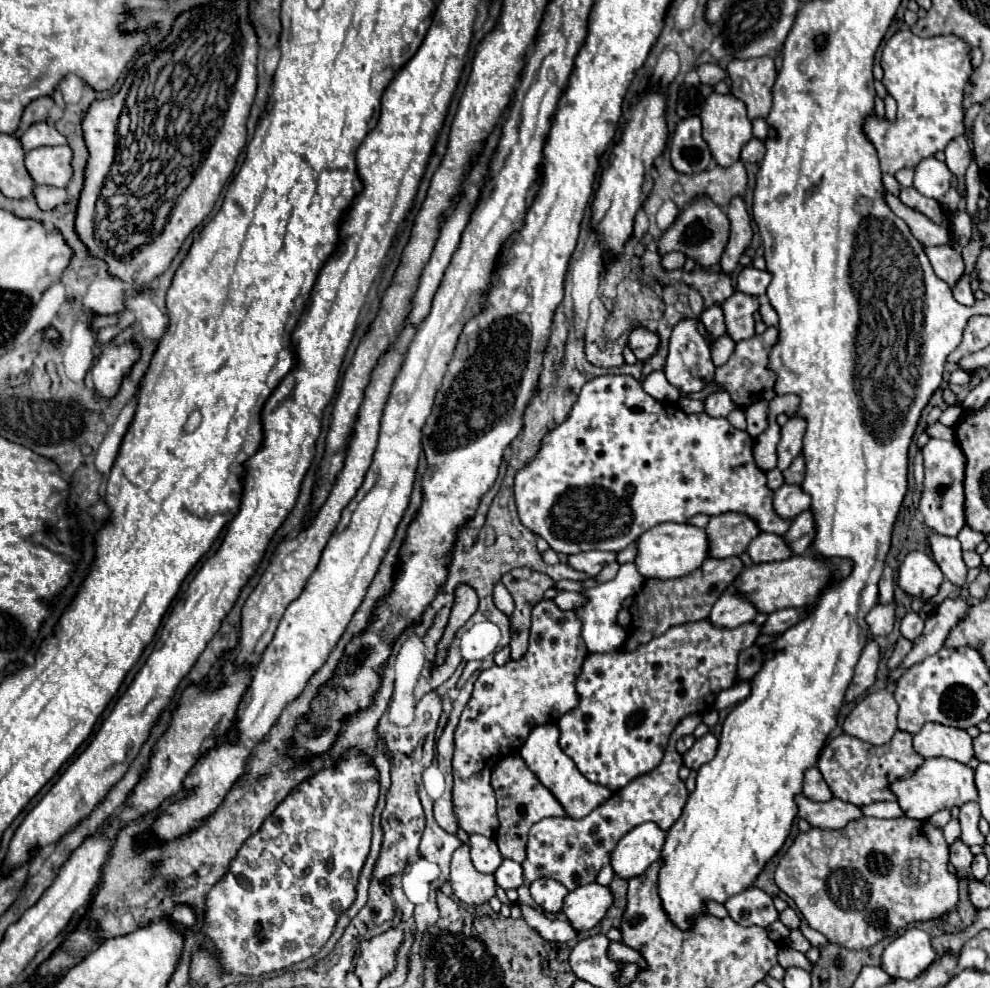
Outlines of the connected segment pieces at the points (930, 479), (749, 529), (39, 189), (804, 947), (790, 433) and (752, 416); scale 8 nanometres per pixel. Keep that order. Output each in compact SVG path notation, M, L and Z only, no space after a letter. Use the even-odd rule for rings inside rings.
M931 438L923 446L923 458L925 458L925 480L919 500L919 512L923 514L923 522L937 534L957 536L959 530L965 526L965 512L963 512L965 454L961 454L961 448L955 442Z
M719 514L709 518L705 534L709 540L709 556L729 558L743 554L749 542L759 534L759 528L745 514Z
M33 186L33 198L41 210L53 210L65 202L65 190L55 186Z
M791 930L789 934L789 942L787 942L793 950L799 950L799 952L807 952L811 948L809 940L799 932L799 930Z
M789 418L789 422L781 428L781 440L777 444L777 468L787 470L791 462L801 454L803 436L805 436L805 420Z
M759 400L755 402L753 406L745 408L745 416L747 416L747 432L757 438L765 428L767 428L767 412L769 412L769 406L765 400Z

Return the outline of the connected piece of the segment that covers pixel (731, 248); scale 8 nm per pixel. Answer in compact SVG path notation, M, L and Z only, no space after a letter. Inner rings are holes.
M733 198L733 202L727 208L727 216L731 222L731 234L729 234L729 242L725 246L725 252L719 260L721 274L733 274L733 270L737 268L739 256L745 252L745 248L749 246L751 236L753 236L751 218L749 218L741 198Z

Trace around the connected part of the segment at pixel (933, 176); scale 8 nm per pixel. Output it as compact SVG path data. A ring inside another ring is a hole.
M923 158L915 166L913 186L927 198L941 200L949 190L949 180L951 180L951 170L947 168L945 162L937 158Z

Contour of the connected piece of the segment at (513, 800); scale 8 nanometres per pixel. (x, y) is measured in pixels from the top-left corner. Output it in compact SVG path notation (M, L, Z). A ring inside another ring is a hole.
M505 756L501 758L493 772L491 772L491 786L497 798L497 814L499 814L499 828L497 828L497 846L503 858L511 858L515 862L525 860L525 840L529 828L547 816L567 816L561 804L553 798L545 786L535 778L535 774L525 766L521 756Z

